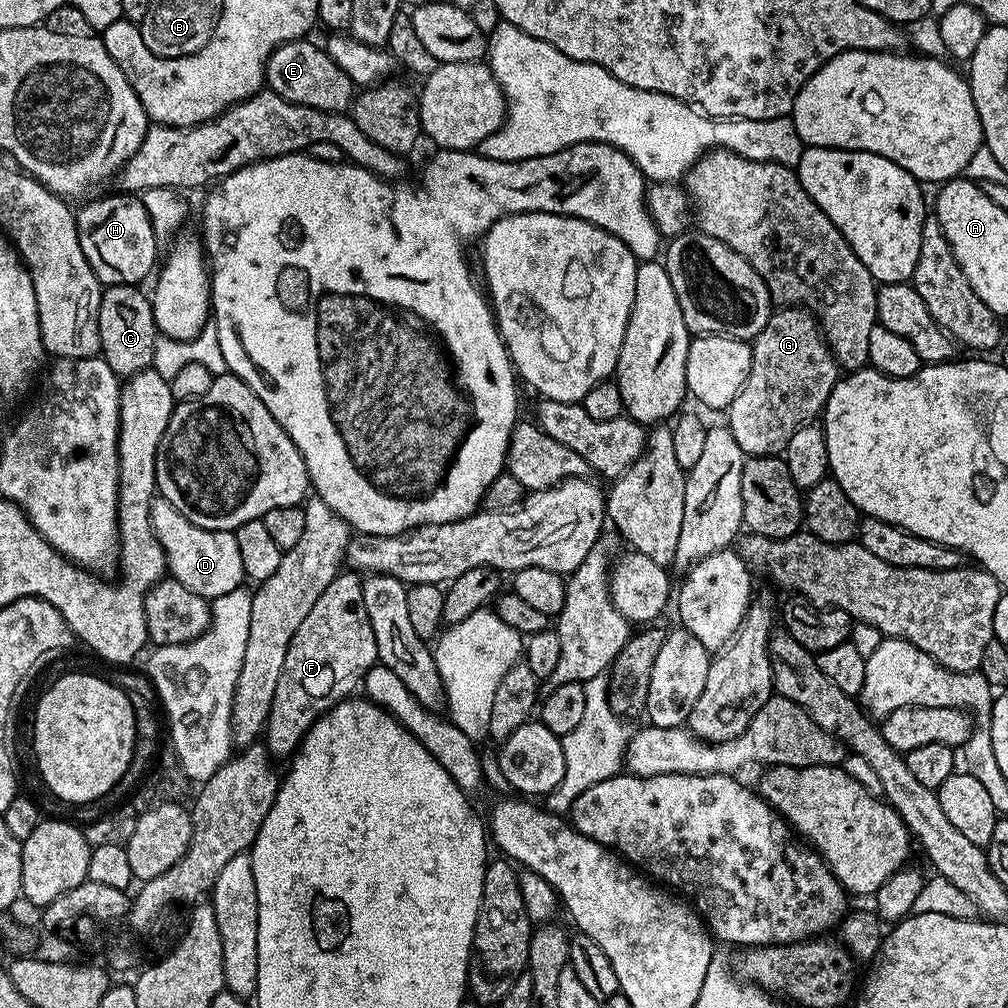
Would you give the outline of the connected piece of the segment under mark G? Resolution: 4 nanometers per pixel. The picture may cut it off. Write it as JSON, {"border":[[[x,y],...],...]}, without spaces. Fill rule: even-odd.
{"border":[[[795,306],[777,307],[751,345],[750,374],[726,410],[726,427],[730,434],[734,434],[734,442],[742,446],[745,457],[779,456],[803,424],[815,421],[823,413],[824,403],[830,398],[838,379],[838,365],[828,349],[828,343],[824,341],[824,333],[816,323],[816,317]]]}

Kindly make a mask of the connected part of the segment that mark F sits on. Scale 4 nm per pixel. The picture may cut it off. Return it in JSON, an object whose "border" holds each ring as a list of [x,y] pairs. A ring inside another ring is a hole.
{"border":[[[341,571],[322,590],[318,602],[306,614],[302,626],[294,630],[294,638],[290,638],[290,646],[286,650],[286,662],[282,662],[282,674],[278,678],[278,686],[274,689],[274,702],[270,706],[268,721],[264,723],[262,733],[263,743],[268,749],[268,755],[277,761],[287,761],[299,749],[305,734],[314,726],[314,722],[324,713],[351,697],[355,688],[364,683],[371,668],[376,667],[376,643],[374,642],[374,626],[370,626],[370,614],[366,614],[366,601],[362,598],[364,585],[361,577],[355,571]]]}

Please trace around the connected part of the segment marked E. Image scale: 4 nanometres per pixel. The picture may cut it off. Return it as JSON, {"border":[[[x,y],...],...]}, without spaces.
{"border":[[[308,38],[291,40],[272,52],[266,69],[267,87],[295,104],[310,106],[314,110],[344,112],[354,99],[352,79],[319,43],[311,44],[310,41]]]}

